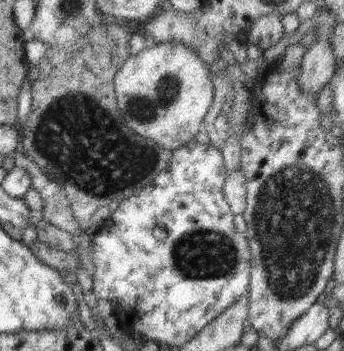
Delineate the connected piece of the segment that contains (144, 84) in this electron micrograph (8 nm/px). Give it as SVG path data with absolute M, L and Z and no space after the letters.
M162 43L147 45L137 56L130 56L114 79L117 109L125 124L142 137L169 149L177 149L196 138L201 122L209 113L214 100L214 84L209 66L205 65L184 45Z

